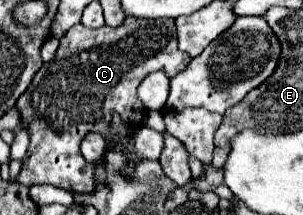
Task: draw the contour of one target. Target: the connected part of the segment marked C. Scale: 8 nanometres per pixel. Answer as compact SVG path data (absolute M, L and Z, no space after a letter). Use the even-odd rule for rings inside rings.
M128 16L122 26L102 26L90 30L82 24L70 28L60 38L56 56L34 74L30 88L18 98L22 128L30 134L28 154L22 160L18 184L52 184L72 194L96 190L94 168L80 154L80 142L86 134L98 132L108 140L120 136L110 130L112 116L118 114L130 128L144 126L146 108L138 100L136 88L154 70L176 76L190 64L190 56L178 50L174 20L146 20Z

